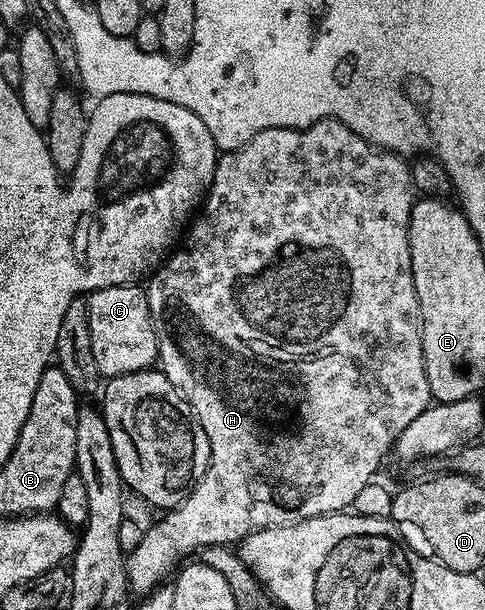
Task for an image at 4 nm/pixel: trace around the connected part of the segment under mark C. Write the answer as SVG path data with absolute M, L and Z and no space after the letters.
M141 286L100 287L96 291L89 292L86 312L88 329L92 333L92 357L96 357L99 376L127 375L133 371L153 368L158 363L158 331L154 327L155 316L150 313L146 293Z

